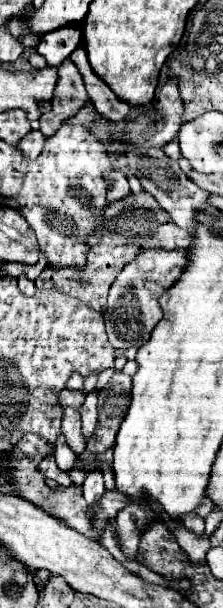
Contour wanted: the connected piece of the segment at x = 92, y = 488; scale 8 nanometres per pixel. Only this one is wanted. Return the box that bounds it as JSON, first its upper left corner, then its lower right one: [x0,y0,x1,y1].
[83,468,105,504]

